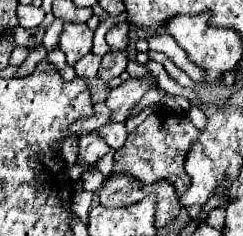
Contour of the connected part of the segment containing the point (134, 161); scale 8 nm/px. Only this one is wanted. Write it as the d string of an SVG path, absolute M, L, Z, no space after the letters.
M153 113L133 133L129 133L125 145L119 151L115 151L113 175L131 173L143 183L155 183L159 179L165 179L175 187L177 195L181 195L191 185L183 169L183 163L191 143L197 137L199 129L195 129L195 125L187 119L185 113Z

